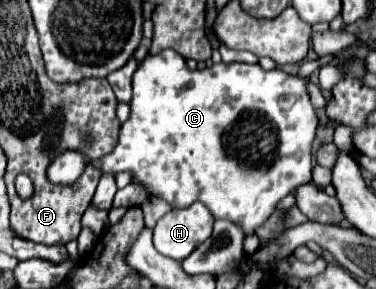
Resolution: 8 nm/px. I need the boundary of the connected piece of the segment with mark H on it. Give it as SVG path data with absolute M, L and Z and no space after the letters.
M193 202L185 210L171 210L153 228L153 244L161 254L183 260L211 236L213 222L201 202Z

